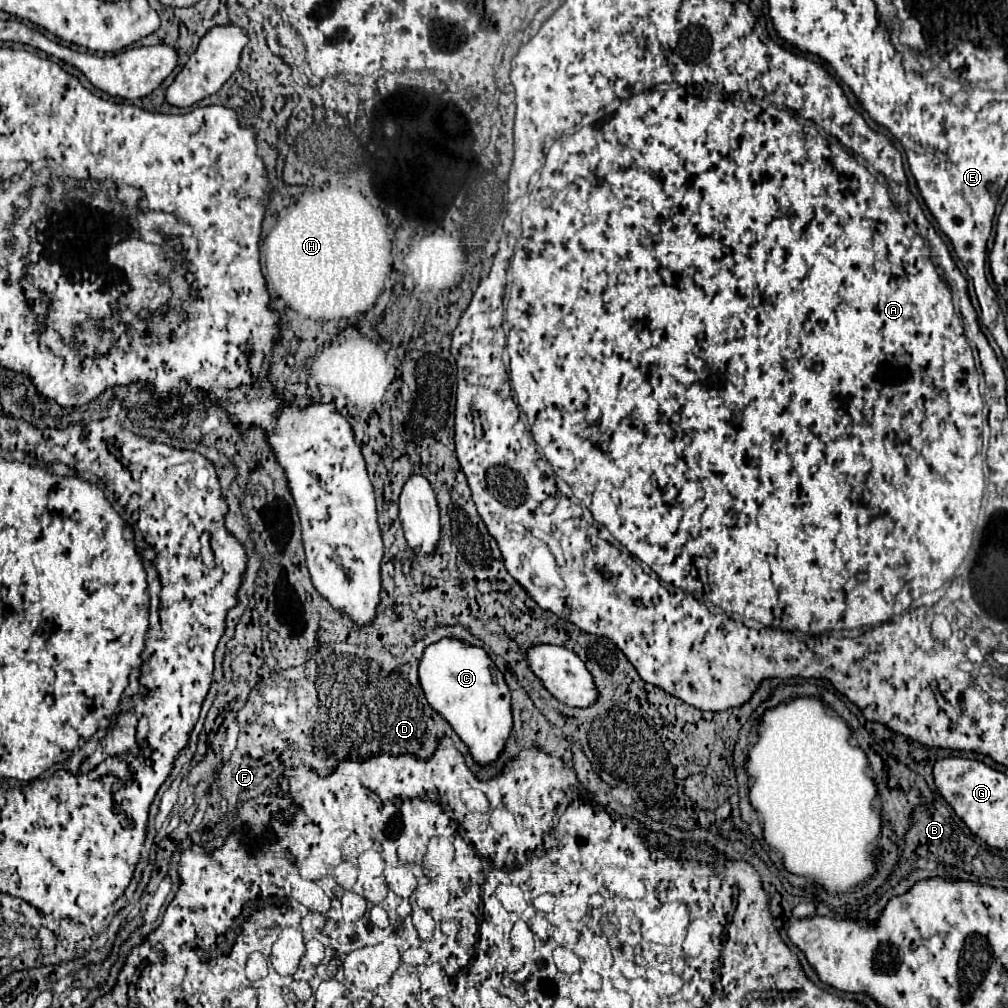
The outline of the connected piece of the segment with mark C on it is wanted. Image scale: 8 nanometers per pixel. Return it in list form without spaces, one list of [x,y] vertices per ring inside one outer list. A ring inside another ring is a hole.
[[[440,638],[438,642],[432,642],[424,648],[422,660],[418,664],[418,676],[420,676],[420,684],[426,694],[428,704],[450,722],[456,734],[470,748],[474,760],[478,764],[494,762],[500,750],[504,748],[504,742],[512,730],[512,708],[510,708],[510,690],[504,682],[504,676],[494,666],[486,650],[482,646],[472,646],[458,638]]]

